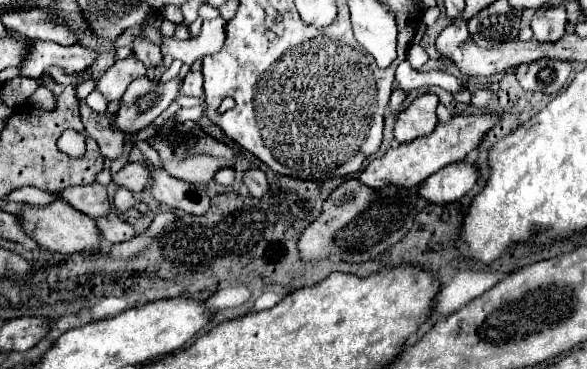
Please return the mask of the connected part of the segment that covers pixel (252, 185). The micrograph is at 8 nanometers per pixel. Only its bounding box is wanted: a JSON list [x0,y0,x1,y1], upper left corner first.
[244,167,268,197]

